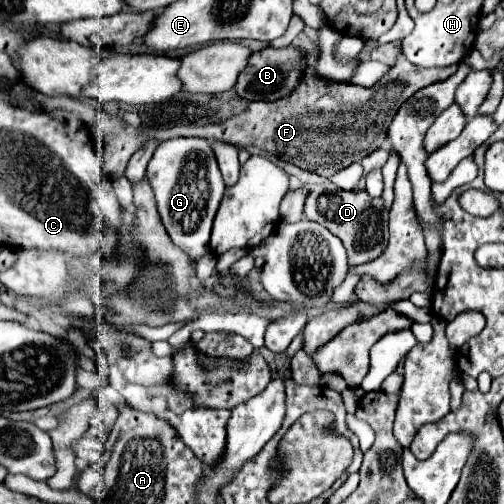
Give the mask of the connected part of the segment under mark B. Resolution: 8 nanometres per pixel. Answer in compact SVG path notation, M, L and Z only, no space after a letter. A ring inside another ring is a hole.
M263 48L255 54L249 56L247 66L241 70L237 84L235 84L235 94L247 102L253 100L279 100L285 94L289 94L303 76L303 66L305 66L305 58L303 52L297 48Z

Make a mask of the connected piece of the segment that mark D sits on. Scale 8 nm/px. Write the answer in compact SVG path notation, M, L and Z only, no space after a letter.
M331 180L311 184L307 190L309 192L305 198L305 218L323 224L343 242L351 268L377 258L385 250L389 212L385 208L383 198L369 198L365 190L341 190Z

